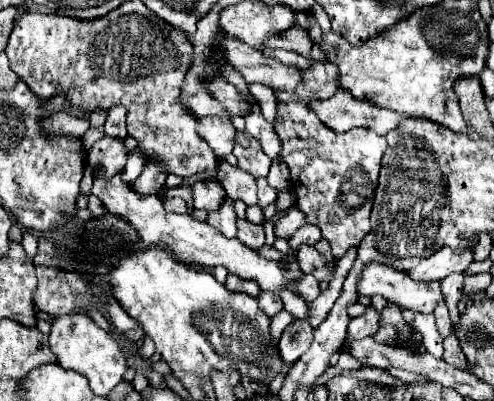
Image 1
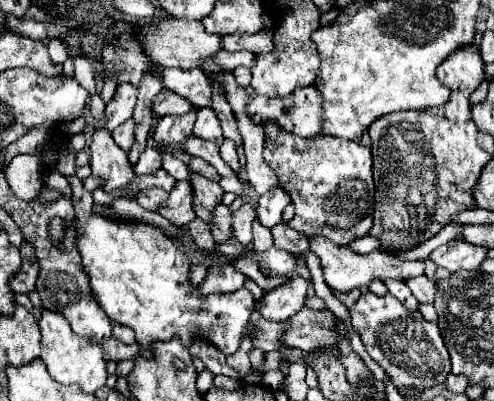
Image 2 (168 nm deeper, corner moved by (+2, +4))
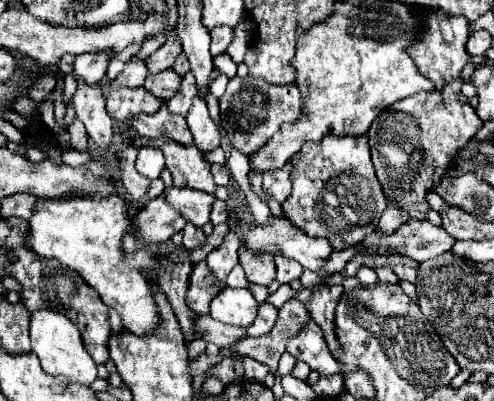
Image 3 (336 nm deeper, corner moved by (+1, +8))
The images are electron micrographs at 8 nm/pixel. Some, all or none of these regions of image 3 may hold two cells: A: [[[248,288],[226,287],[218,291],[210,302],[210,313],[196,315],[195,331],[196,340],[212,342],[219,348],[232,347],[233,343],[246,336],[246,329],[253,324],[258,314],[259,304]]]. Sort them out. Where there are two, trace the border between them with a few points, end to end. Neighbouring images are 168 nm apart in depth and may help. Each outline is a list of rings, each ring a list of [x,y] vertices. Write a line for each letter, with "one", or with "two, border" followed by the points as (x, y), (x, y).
A: two, border (209, 313), (213, 318), (222, 323), (239, 325), (246, 328)

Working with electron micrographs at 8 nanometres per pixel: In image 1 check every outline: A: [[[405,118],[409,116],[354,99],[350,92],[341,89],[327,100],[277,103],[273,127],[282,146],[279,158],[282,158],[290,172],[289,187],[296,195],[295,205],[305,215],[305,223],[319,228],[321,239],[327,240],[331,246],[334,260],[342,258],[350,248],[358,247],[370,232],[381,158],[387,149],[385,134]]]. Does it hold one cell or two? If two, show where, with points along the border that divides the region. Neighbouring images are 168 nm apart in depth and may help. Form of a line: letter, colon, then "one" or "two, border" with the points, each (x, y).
A: two, border (309, 101), (309, 108), (335, 133), (341, 134), (356, 127), (366, 127), (384, 136)

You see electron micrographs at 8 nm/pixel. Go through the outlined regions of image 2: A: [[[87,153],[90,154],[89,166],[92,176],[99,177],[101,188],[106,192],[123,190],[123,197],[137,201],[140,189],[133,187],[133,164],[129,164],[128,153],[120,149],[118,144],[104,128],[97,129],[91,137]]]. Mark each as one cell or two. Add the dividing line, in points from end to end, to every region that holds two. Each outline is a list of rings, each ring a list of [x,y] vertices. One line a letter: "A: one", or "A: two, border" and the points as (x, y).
A: one

